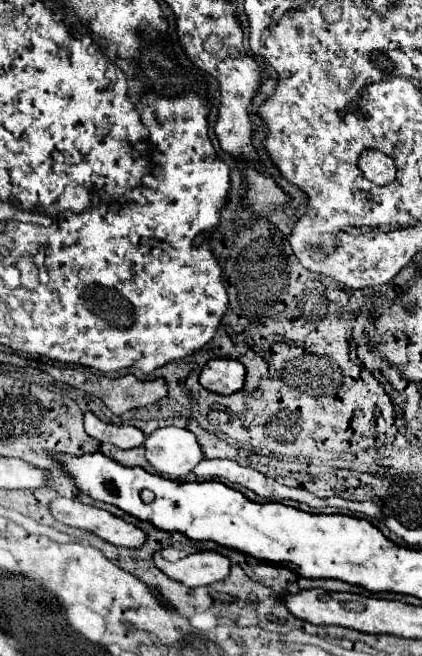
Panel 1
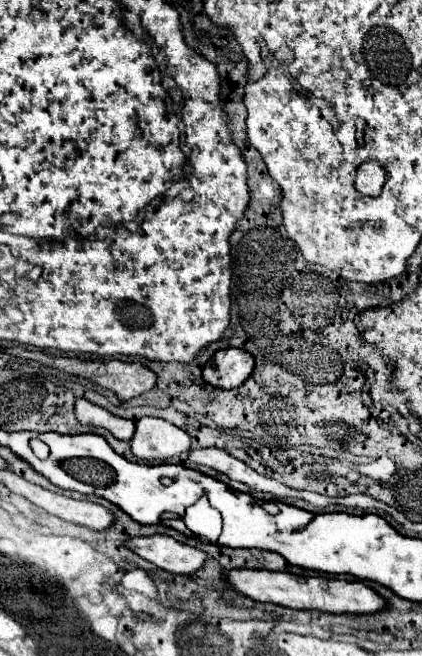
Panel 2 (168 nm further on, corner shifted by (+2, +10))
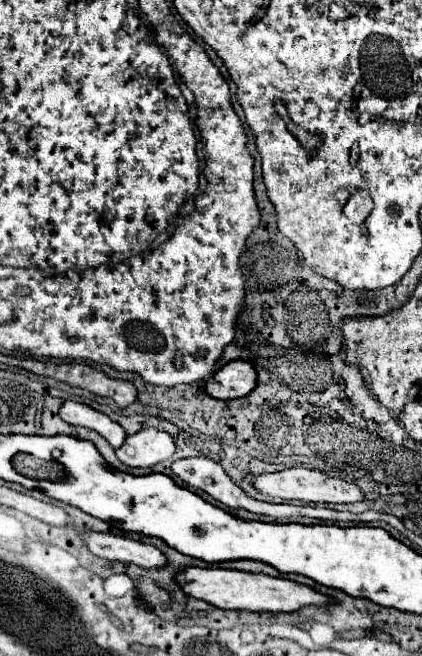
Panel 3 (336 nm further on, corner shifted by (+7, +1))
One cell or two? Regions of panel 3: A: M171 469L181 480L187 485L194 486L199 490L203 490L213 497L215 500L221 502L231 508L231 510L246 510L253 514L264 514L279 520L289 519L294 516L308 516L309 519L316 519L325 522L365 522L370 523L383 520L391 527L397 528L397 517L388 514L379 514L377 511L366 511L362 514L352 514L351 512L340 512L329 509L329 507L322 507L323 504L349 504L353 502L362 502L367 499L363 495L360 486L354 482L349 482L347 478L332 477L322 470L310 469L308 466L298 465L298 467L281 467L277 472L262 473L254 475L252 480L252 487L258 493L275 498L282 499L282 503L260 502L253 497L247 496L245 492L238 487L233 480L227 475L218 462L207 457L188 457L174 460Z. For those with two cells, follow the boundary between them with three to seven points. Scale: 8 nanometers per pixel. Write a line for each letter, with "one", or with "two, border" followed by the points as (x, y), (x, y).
A: two, border (282, 501), (291, 500), (320, 505)

